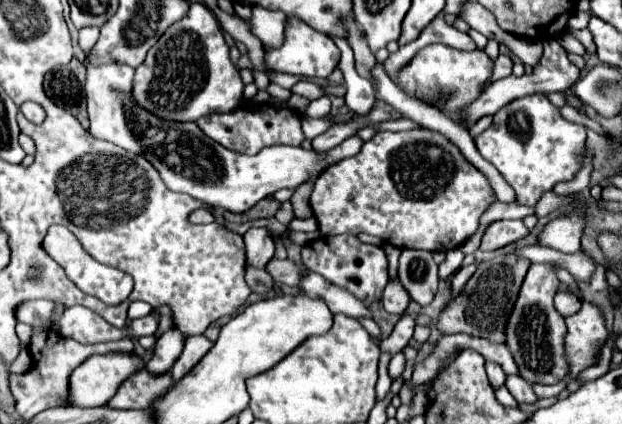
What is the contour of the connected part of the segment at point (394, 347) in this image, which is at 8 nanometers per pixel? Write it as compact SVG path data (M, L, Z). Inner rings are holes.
M403 316L395 325L391 335L385 341L385 347L381 347L381 353L389 353L391 357L397 355L411 339L416 323L410 316Z

